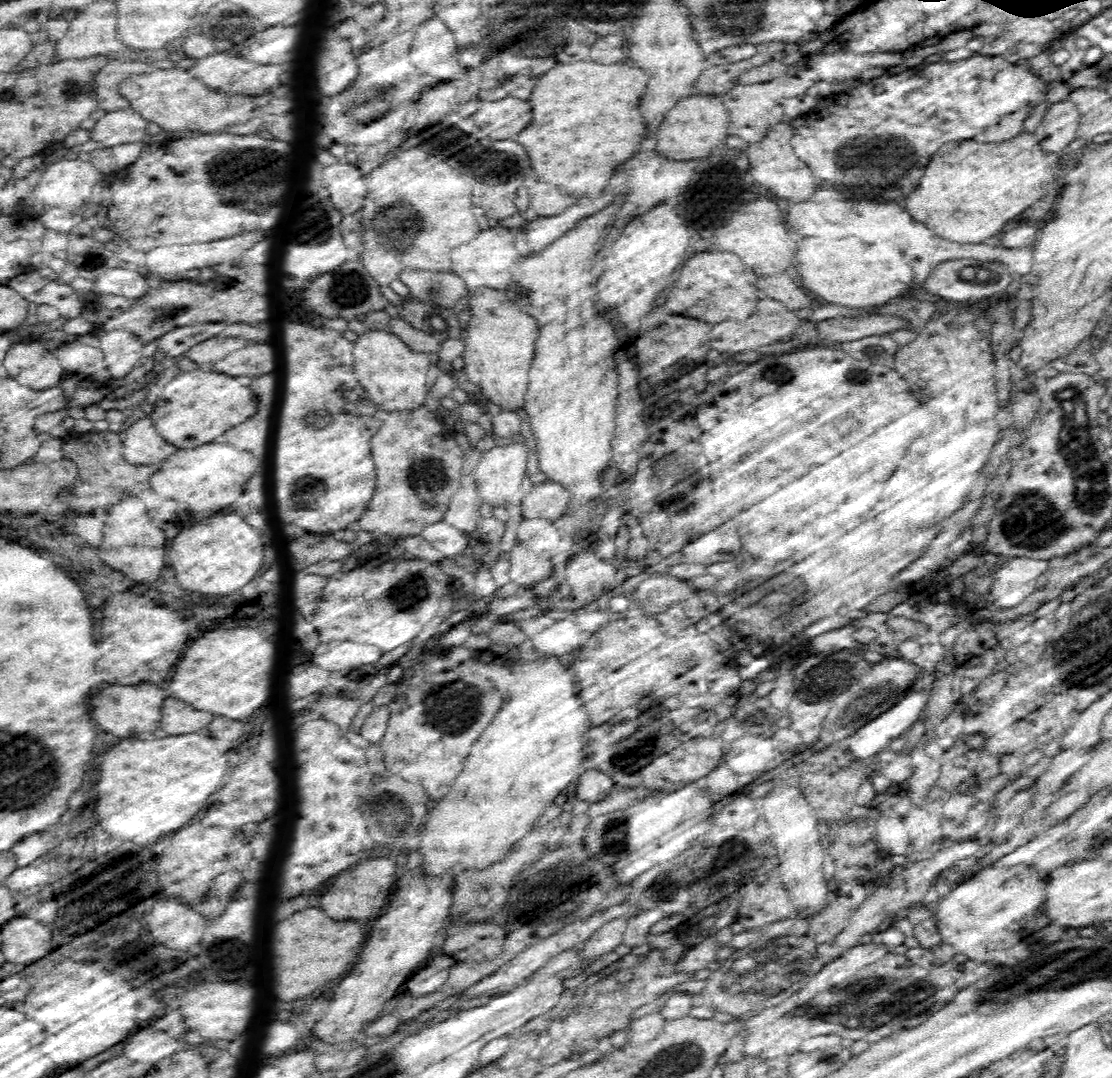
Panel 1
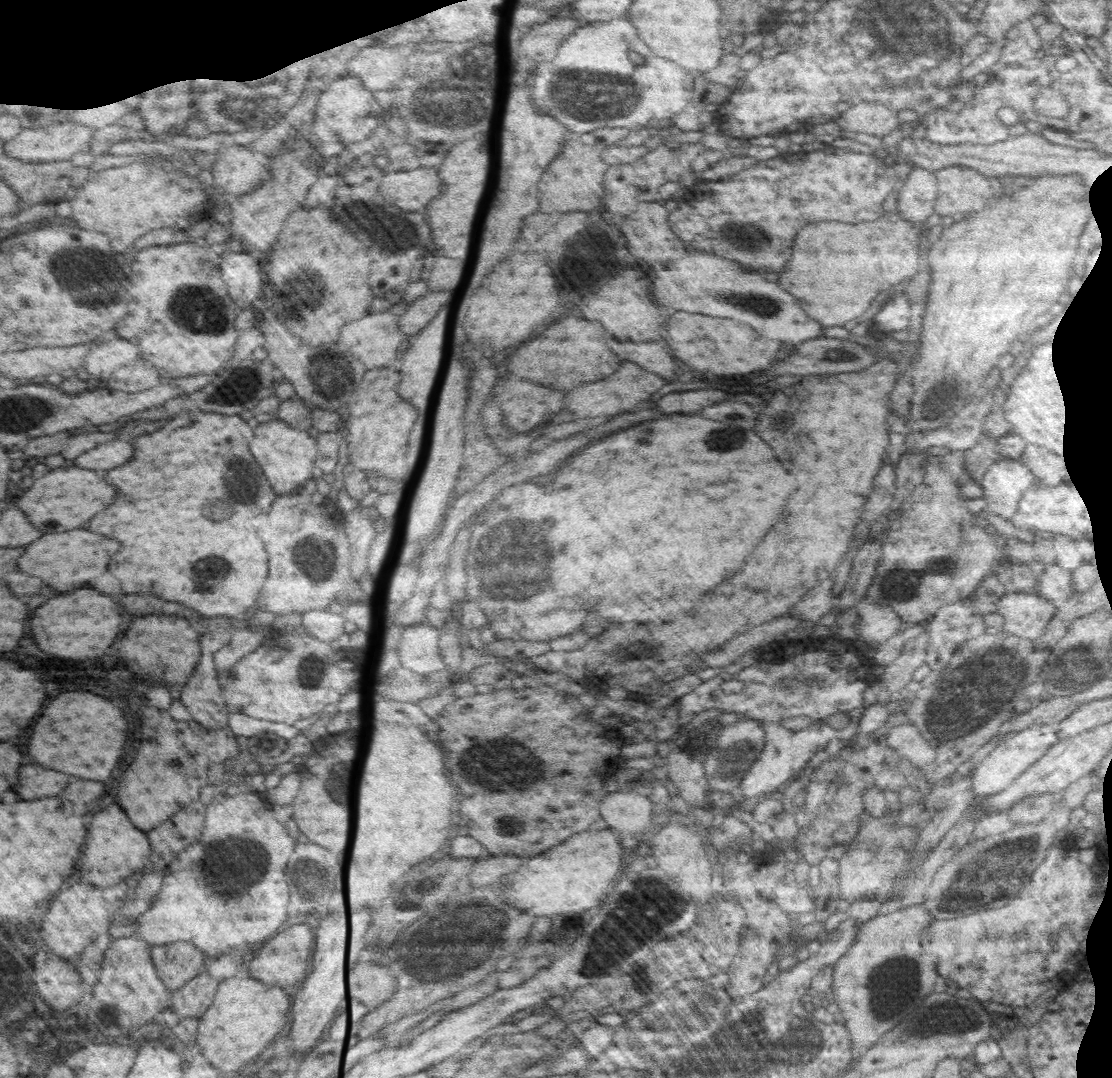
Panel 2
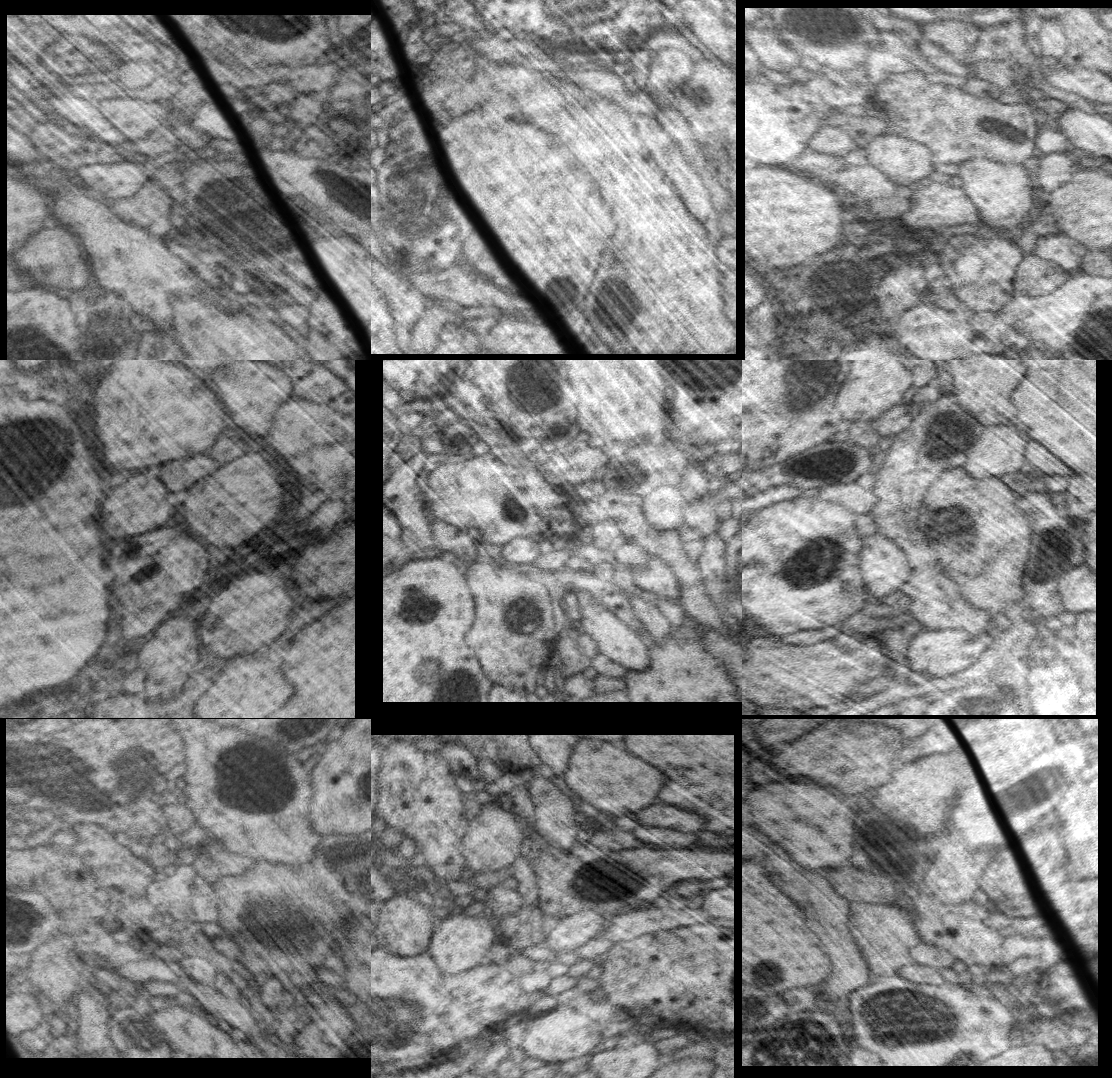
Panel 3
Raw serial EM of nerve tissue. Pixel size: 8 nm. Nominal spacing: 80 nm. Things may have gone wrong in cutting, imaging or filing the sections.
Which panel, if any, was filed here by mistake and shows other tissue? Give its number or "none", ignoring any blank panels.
none

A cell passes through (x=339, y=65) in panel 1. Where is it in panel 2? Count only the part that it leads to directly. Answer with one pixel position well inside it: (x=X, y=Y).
(x=239, y=173)

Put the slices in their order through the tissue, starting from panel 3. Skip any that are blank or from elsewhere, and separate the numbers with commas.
3, 2, 1

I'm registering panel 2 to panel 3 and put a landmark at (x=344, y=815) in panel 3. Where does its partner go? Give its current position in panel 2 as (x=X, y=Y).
(x=966, y=928)

